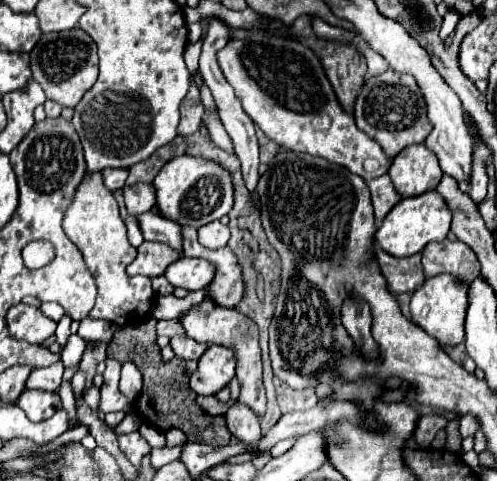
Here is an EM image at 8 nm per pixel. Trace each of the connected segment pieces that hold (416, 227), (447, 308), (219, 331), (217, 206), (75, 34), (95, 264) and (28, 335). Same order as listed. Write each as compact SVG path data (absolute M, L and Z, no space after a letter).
M427 191L417 197L401 199L379 225L375 233L375 241L389 255L405 257L423 251L423 247L431 241L443 241L447 237L449 225L451 225L451 215L449 215L449 207L445 207L445 199L441 199L439 191Z
M441 273L435 277L425 279L425 283L413 291L411 295L411 317L413 321L431 337L435 337L439 343L445 345L457 345L465 337L465 311L469 307L467 299L469 285L461 283L455 275Z
M203 301L195 307L191 307L187 313L179 317L181 325L185 327L185 335L199 341L199 343L215 343L223 347L231 347L237 355L237 377L241 381L241 395L239 403L245 403L257 417L265 415L267 401L265 401L265 389L261 381L261 349L259 349L259 333L257 325L245 317L243 313L235 309L219 307L211 301Z
M195 155L173 157L155 177L153 187L157 191L159 213L179 225L191 225L195 229L221 219L233 207L233 181L229 171L211 159L199 159Z
M79 27L41 35L39 43L31 51L33 79L43 87L47 99L57 101L63 107L75 107L85 95L85 91L89 91L95 85L99 73L97 63L99 59L97 59L97 47L93 39Z
M101 171L87 173L83 181L79 183L73 195L73 201L65 211L63 229L65 229L65 235L83 253L83 259L99 287L97 301L89 317L105 319L119 327L129 325L129 323L141 323L143 319L147 319L153 307L151 279L149 277L129 277L125 273L125 267L135 259L137 249L133 249L127 241L127 229L119 217L119 205L113 193L103 185Z
M23 303L9 309L7 325L9 325L9 333L15 339L25 339L29 343L43 343L55 333L57 327L57 323L45 317L41 309Z

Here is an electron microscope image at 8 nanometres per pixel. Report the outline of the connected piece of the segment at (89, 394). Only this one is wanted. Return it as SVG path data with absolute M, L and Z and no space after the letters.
M95 385L85 387L83 393L81 393L81 397L85 399L85 403L87 403L91 409L97 409L97 403L99 403L99 389L97 389Z

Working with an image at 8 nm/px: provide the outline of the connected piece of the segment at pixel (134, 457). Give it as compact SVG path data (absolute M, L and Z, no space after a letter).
M135 431L135 433L127 433L127 435L119 435L119 449L123 449L123 453L127 455L127 459L137 465L141 463L141 459L149 453L149 443Z

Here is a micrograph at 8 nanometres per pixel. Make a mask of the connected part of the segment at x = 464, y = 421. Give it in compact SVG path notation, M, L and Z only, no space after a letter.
M463 415L461 417L461 427L459 427L461 437L469 437L469 435L473 435L479 429L481 427L477 427L477 419L473 419L473 415Z

